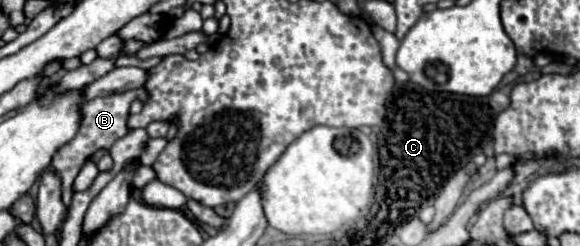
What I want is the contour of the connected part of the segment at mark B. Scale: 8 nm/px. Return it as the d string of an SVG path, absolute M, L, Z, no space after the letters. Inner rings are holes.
M124 91L124 93L108 95L108 97L96 97L96 99L84 103L80 131L52 159L52 169L62 177L62 201L64 201L64 205L70 205L70 199L72 199L72 183L74 183L76 175L80 173L82 165L90 159L90 155L96 149L104 149L104 147L110 149L116 139L120 139L122 135L126 135L128 109L130 109L130 103L136 101L136 97L138 97L136 91Z

